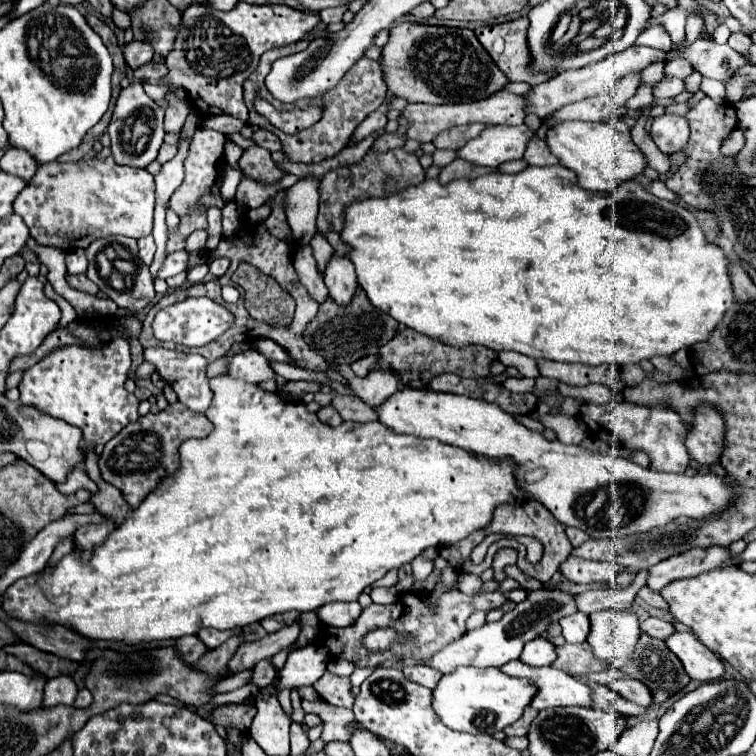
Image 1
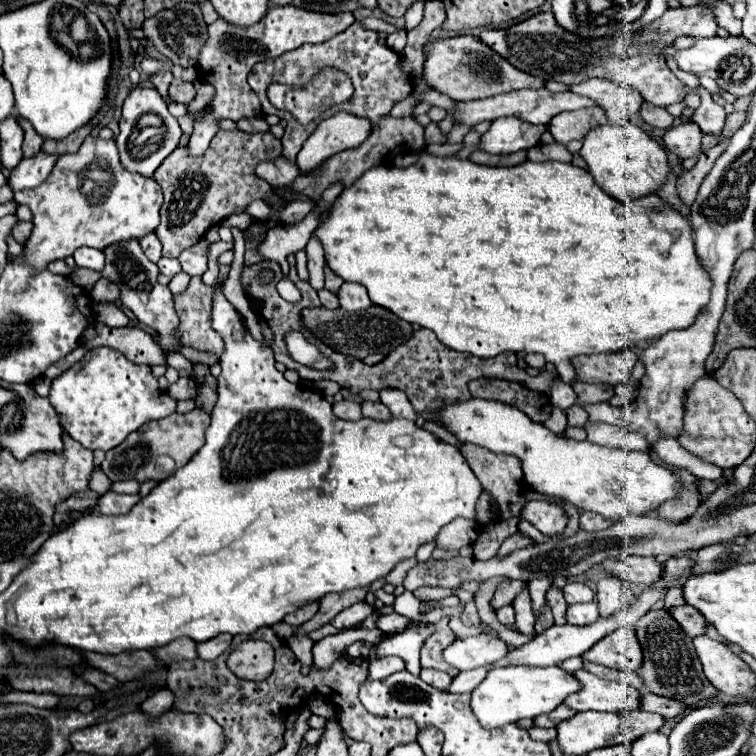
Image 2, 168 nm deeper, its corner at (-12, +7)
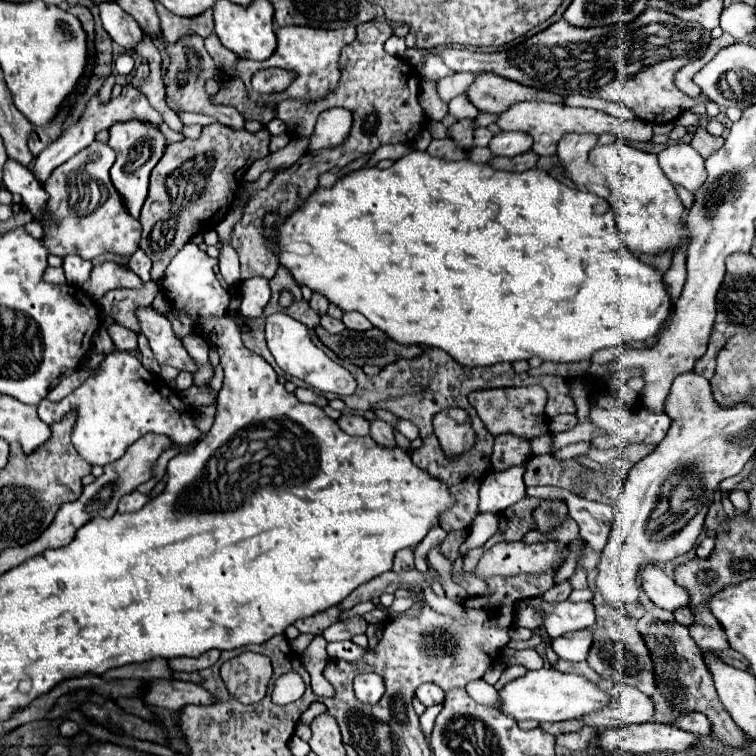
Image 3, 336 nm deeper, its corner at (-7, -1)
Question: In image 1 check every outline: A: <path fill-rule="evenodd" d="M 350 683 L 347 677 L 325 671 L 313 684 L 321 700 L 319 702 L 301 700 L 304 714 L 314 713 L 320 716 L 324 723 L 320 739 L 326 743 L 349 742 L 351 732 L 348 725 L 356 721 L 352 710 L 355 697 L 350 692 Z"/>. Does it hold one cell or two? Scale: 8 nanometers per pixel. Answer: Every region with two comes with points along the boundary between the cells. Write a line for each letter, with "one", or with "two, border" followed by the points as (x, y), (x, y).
A: two, border (321, 700), (336, 705), (351, 708)

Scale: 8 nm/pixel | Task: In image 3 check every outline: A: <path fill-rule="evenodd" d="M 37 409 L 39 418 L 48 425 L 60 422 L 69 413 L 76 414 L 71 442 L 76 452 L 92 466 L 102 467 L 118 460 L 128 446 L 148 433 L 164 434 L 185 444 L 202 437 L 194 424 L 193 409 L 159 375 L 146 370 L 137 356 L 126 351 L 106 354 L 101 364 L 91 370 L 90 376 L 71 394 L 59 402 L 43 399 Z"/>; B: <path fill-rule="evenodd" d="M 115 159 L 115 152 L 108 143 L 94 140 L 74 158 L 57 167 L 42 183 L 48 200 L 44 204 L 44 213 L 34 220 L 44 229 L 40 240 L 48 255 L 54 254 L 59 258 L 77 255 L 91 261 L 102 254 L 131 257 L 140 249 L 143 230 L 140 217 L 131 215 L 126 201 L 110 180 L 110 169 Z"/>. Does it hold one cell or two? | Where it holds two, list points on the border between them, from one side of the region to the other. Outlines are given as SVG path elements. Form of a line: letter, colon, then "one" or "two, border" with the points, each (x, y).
A: one
B: one

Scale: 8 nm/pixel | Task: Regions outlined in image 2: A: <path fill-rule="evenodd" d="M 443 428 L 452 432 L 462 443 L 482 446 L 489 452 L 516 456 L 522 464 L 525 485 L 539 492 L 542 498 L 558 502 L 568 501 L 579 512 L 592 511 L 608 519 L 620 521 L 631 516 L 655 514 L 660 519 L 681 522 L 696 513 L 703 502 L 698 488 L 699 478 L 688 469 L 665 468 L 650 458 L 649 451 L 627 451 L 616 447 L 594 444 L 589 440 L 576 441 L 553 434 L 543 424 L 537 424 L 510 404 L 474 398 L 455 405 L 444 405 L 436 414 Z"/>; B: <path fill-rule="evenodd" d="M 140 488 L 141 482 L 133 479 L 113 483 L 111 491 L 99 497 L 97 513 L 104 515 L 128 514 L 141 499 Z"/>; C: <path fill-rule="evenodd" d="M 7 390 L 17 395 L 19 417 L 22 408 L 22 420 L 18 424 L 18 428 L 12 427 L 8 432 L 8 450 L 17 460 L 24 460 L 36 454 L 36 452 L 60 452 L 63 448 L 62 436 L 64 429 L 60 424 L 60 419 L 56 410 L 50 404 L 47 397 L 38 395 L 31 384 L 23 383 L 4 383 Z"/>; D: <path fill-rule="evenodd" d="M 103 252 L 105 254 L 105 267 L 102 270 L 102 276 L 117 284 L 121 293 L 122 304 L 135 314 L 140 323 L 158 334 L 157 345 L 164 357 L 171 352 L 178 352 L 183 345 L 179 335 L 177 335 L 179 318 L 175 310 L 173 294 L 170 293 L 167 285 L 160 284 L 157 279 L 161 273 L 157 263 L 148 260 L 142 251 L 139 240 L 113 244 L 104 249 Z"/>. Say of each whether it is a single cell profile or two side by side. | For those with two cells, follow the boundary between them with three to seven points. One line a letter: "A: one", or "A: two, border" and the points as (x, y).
A: two, border (673, 468), (672, 472), (682, 482), (683, 486), (674, 498), (664, 501), (654, 513)
B: two, border (111, 491), (125, 493), (138, 493)
C: one
D: one

